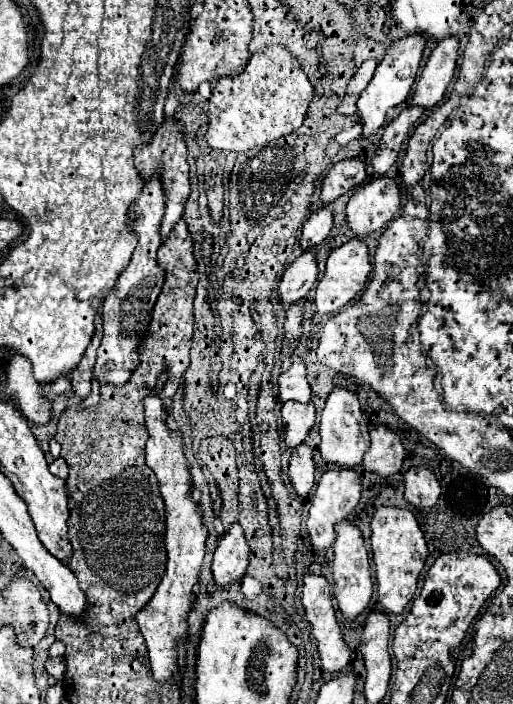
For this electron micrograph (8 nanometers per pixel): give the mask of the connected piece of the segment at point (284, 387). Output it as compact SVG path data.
M295 359L291 367L281 373L279 377L279 401L299 401L299 403L309 403L311 399L311 387L307 383L307 369L303 359Z

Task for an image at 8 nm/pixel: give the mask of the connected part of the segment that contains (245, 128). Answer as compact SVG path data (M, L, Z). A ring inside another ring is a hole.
M281 45L257 51L235 79L219 79L209 97L209 129L205 139L211 149L249 151L255 145L267 145L301 127L307 105L313 97L313 85L299 67L297 59Z

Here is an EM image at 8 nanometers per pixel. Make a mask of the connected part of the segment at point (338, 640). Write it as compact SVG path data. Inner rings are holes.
M307 575L303 577L303 589L301 589L301 603L305 609L305 619L311 625L311 631L317 639L317 647L319 647L319 659L321 659L321 671L329 673L329 675L339 675L339 671L343 667L347 667L347 663L351 661L351 653L341 637L341 629L335 617L335 609L331 603L331 587L325 581L325 577L321 575Z

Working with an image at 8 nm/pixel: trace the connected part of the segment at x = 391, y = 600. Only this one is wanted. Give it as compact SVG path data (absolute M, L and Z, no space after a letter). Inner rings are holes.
M379 507L371 519L371 551L377 569L379 603L387 613L399 615L413 599L417 577L427 559L427 543L415 515L401 507Z

